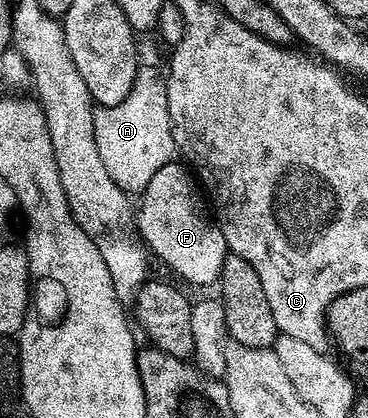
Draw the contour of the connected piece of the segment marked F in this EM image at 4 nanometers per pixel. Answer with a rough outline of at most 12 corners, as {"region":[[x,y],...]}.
{"region":[[179,160],[139,194],[134,229],[192,285],[219,282],[230,255]]}

